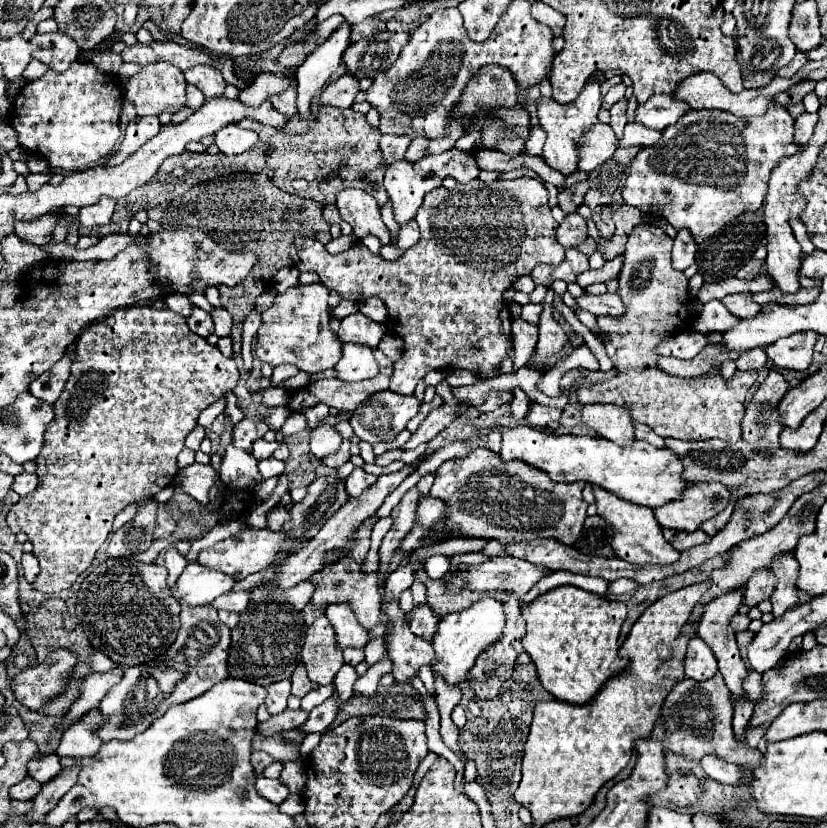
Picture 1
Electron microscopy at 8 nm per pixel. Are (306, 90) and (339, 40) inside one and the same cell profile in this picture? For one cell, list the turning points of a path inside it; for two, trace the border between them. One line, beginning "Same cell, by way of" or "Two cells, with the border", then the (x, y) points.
Same cell, by way of (319, 65)

